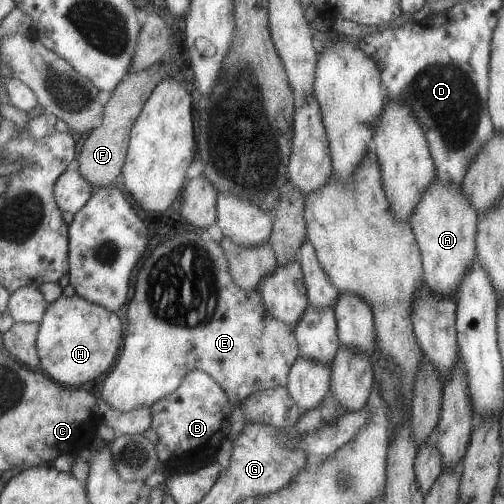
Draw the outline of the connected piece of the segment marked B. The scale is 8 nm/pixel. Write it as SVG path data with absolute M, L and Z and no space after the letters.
M187 372L171 394L159 398L149 408L150 427L157 435L157 457L165 471L178 473L193 469L203 460L214 460L219 442L230 436L230 413L233 406L227 402L225 392L206 372Z

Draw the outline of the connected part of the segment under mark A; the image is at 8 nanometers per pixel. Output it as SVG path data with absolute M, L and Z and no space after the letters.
M435 178L419 198L413 214L409 216L409 224L420 252L423 280L427 288L439 296L455 297L465 272L476 256L476 212L467 202L461 186L443 186Z

